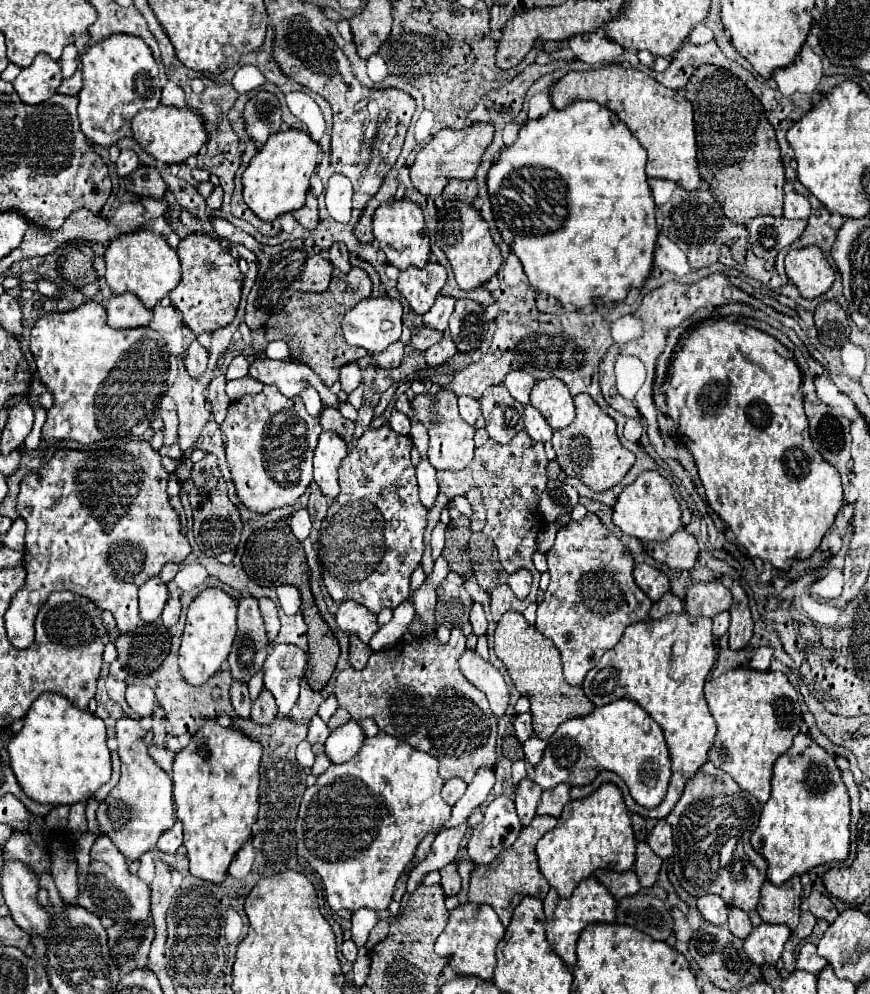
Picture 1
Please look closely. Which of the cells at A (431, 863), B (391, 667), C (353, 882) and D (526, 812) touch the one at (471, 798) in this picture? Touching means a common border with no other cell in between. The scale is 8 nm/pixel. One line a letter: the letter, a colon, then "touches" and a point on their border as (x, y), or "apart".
A: touches (451, 827)
B: touches (478, 769)
C: touches (444, 820)
D: apart

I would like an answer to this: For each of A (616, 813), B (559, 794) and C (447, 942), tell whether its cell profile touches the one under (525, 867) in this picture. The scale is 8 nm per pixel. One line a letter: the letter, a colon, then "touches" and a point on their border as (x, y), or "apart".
A: touches (537, 855)
B: touches (548, 815)
C: touches (492, 909)

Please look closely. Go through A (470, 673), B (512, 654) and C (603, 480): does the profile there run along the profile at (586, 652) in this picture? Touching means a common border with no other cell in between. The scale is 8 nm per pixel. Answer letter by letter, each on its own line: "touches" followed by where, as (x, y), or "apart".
A: apart
B: touches (559, 654)
C: apart

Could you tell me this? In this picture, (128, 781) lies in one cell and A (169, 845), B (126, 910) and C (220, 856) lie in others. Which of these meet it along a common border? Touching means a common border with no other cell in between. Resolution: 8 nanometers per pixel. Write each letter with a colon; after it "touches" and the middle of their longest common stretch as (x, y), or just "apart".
A: touches (163, 833)
B: touches (116, 847)
C: touches (172, 797)

